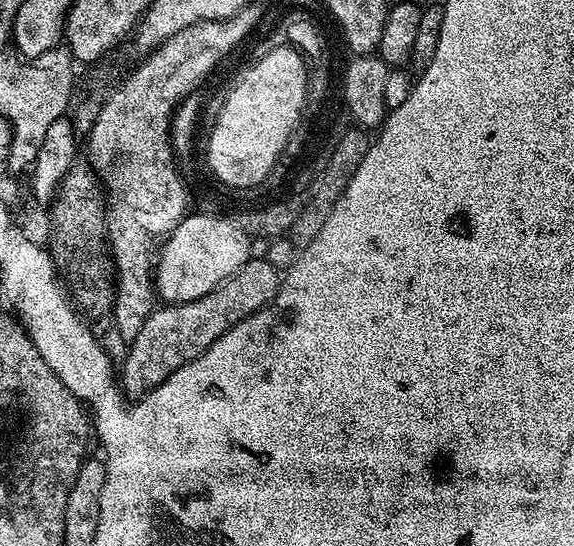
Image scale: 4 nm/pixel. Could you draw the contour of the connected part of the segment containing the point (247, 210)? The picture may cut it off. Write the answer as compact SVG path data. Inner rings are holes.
M198 88L184 99L182 105L177 107L177 113L173 115L173 124L169 132L169 141L173 143L173 157L175 165L188 187L188 193L195 199L196 209L202 214L215 214L236 220L245 218L245 214L253 214L257 202L252 198L252 193L241 188L225 187L218 178L206 166L203 161L202 150L206 145L209 133L213 131L213 121L217 119L217 112L224 102L224 94L217 89L210 89L209 95L204 94L204 89ZM228 197L227 202L221 199Z

